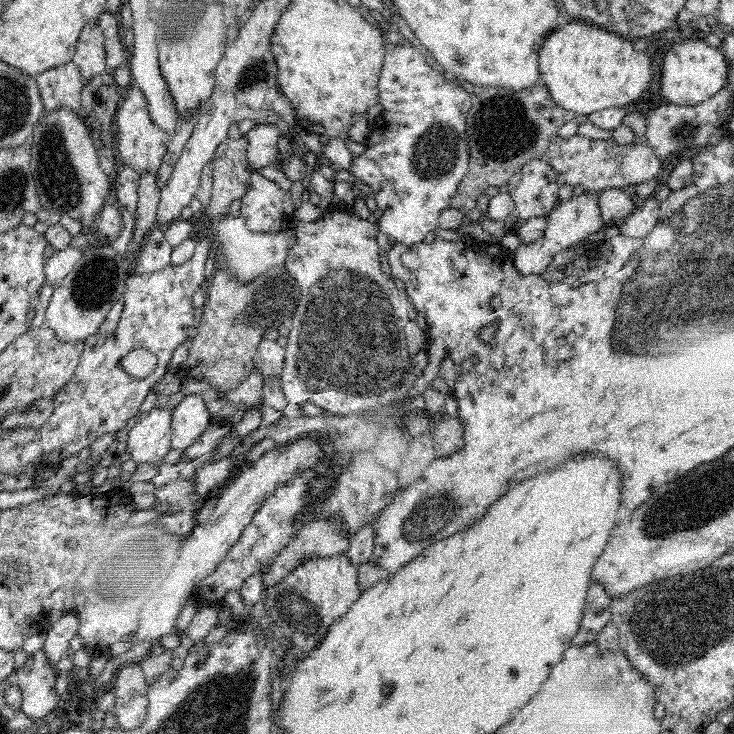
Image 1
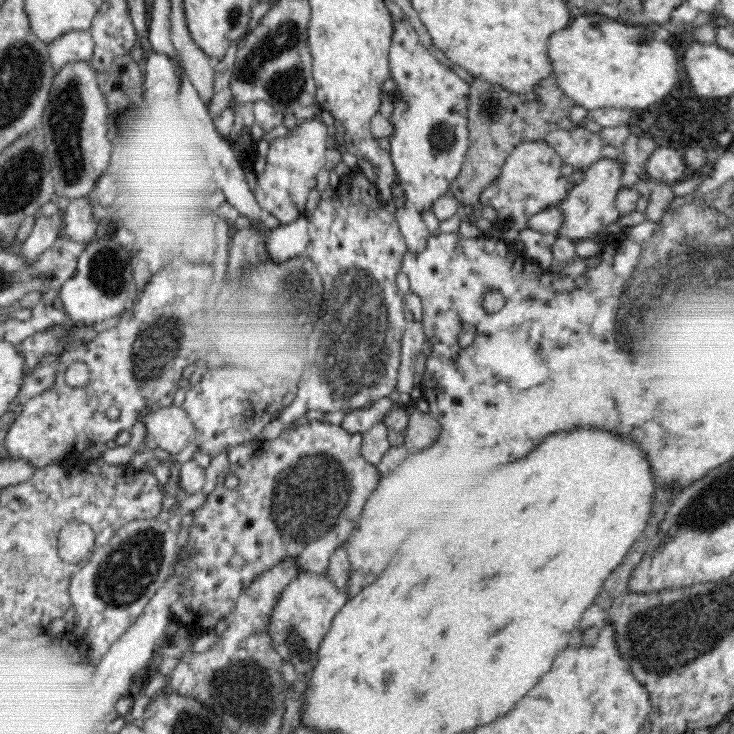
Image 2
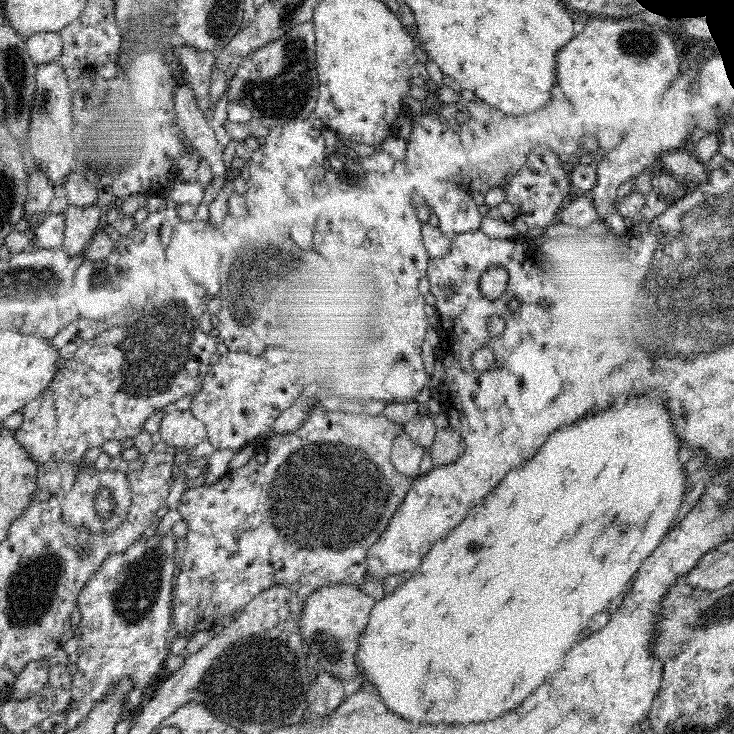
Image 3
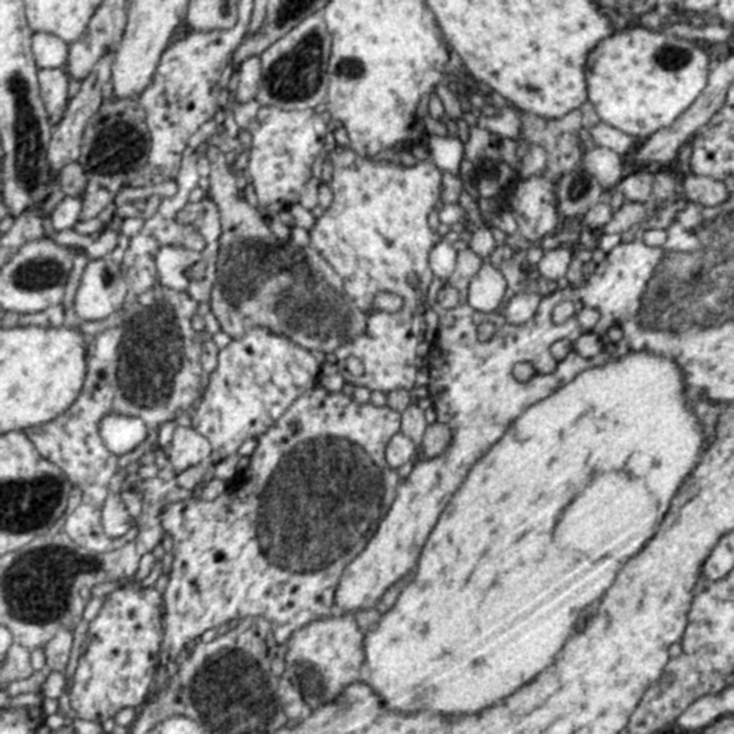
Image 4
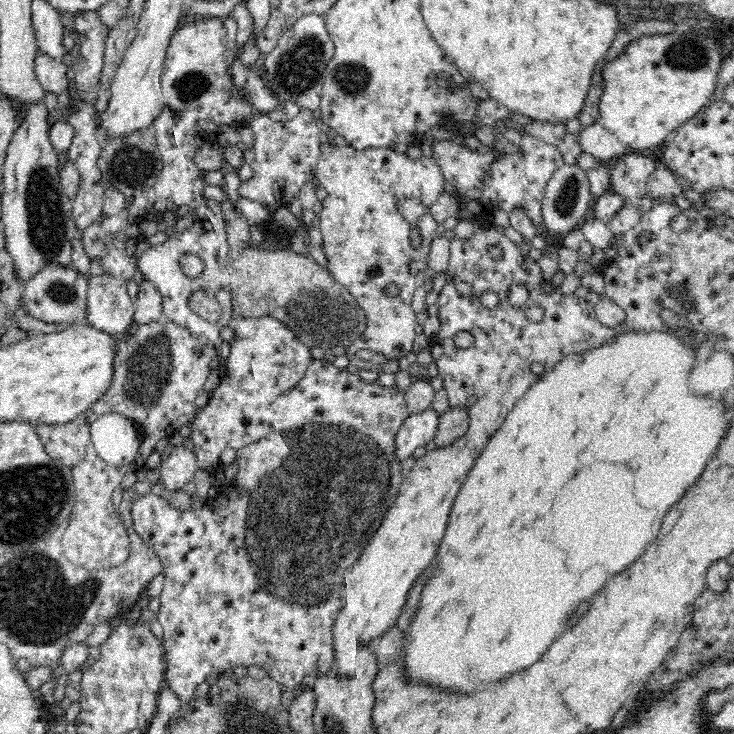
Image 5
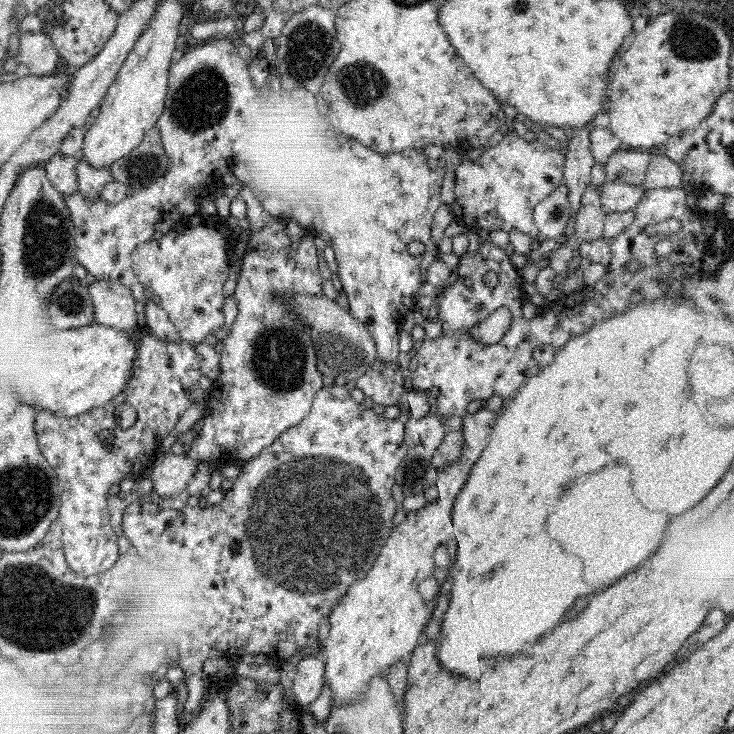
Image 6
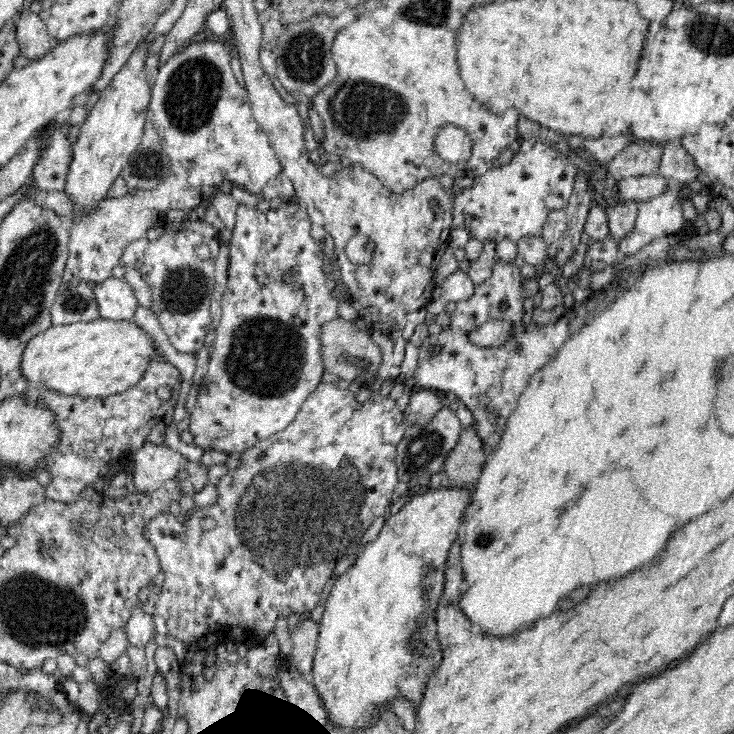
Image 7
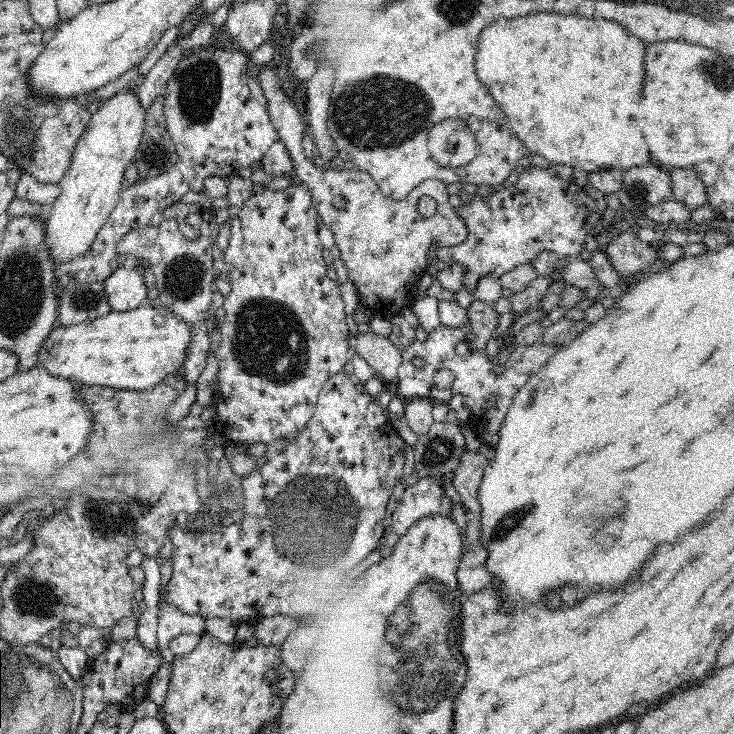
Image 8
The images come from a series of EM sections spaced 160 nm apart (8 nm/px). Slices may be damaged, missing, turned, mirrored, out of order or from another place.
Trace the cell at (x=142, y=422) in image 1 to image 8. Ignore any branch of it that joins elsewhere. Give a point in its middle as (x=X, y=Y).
(x=154, y=473)

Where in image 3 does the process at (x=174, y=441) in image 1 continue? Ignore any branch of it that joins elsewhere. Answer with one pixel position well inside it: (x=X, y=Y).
(x=242, y=394)

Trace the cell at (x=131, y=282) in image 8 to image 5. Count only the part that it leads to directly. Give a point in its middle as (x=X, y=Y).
(x=110, y=308)

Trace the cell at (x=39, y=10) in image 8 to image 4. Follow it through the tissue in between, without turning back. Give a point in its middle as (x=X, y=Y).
(x=54, y=87)

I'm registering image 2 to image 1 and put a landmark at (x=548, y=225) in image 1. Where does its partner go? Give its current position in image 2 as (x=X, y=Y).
(x=551, y=216)

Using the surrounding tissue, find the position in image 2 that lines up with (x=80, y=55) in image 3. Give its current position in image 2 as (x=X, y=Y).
(x=105, y=41)

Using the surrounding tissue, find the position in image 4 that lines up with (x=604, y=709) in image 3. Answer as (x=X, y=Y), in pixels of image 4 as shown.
(x=601, y=702)

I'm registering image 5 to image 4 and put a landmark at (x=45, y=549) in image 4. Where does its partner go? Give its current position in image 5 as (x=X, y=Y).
(x=39, y=557)

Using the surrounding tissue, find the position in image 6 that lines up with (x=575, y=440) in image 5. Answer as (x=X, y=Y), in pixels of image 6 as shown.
(x=575, y=442)

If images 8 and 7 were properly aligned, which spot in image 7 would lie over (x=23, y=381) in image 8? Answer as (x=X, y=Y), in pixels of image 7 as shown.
(x=23, y=386)

